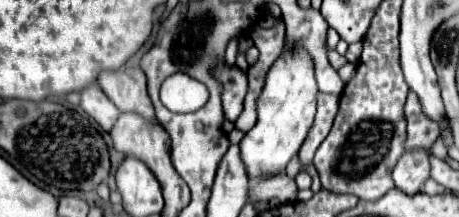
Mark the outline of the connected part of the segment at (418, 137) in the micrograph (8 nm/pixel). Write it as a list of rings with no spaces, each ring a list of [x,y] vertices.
[[[414,92],[408,94],[408,102],[406,102],[404,112],[406,112],[406,120],[408,120],[406,150],[412,150],[412,148],[430,150],[434,140],[440,134],[440,126],[422,112],[422,104]]]

